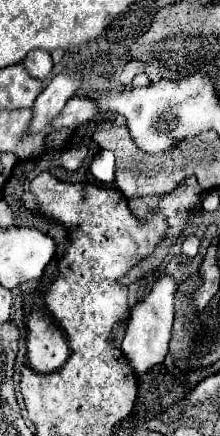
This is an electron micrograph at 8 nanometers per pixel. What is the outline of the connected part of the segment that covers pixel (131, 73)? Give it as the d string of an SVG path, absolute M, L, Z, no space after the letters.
M137 59L129 61L129 63L125 65L123 73L121 73L121 83L123 83L123 85L129 85L131 79L133 79L135 75L143 73L143 71L145 71L145 63L143 63L143 61L137 61Z

